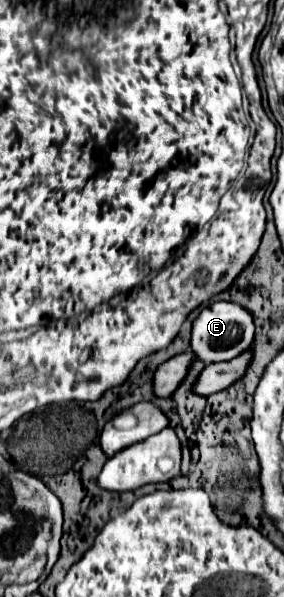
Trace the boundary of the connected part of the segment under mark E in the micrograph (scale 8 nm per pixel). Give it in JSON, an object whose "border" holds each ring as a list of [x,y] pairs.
{"border":[[[217,301],[217,303],[201,309],[201,313],[193,319],[189,351],[205,365],[231,361],[233,357],[245,353],[251,347],[253,331],[255,331],[255,325],[253,325],[253,319],[247,309],[243,309],[241,305],[231,303],[231,301]]]}

